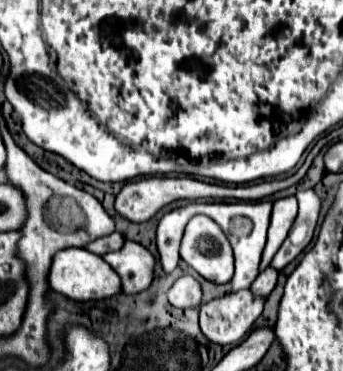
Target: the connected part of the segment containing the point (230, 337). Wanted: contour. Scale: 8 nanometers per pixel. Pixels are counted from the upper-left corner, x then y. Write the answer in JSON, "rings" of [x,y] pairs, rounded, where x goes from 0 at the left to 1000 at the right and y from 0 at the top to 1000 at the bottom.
{"rings":[[[700,782],[630,803],[583,830],[589,900],[630,927],[694,927],[764,846],[770,803],[735,798],[729,782]]]}

